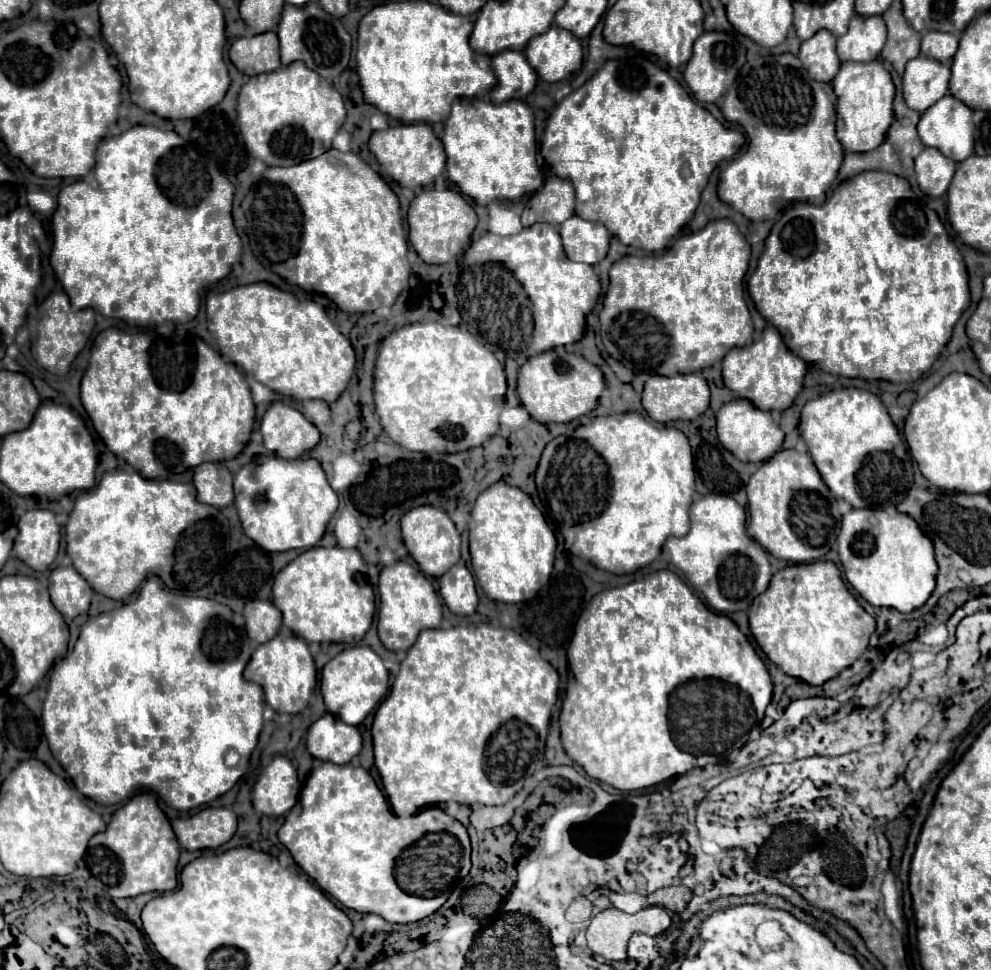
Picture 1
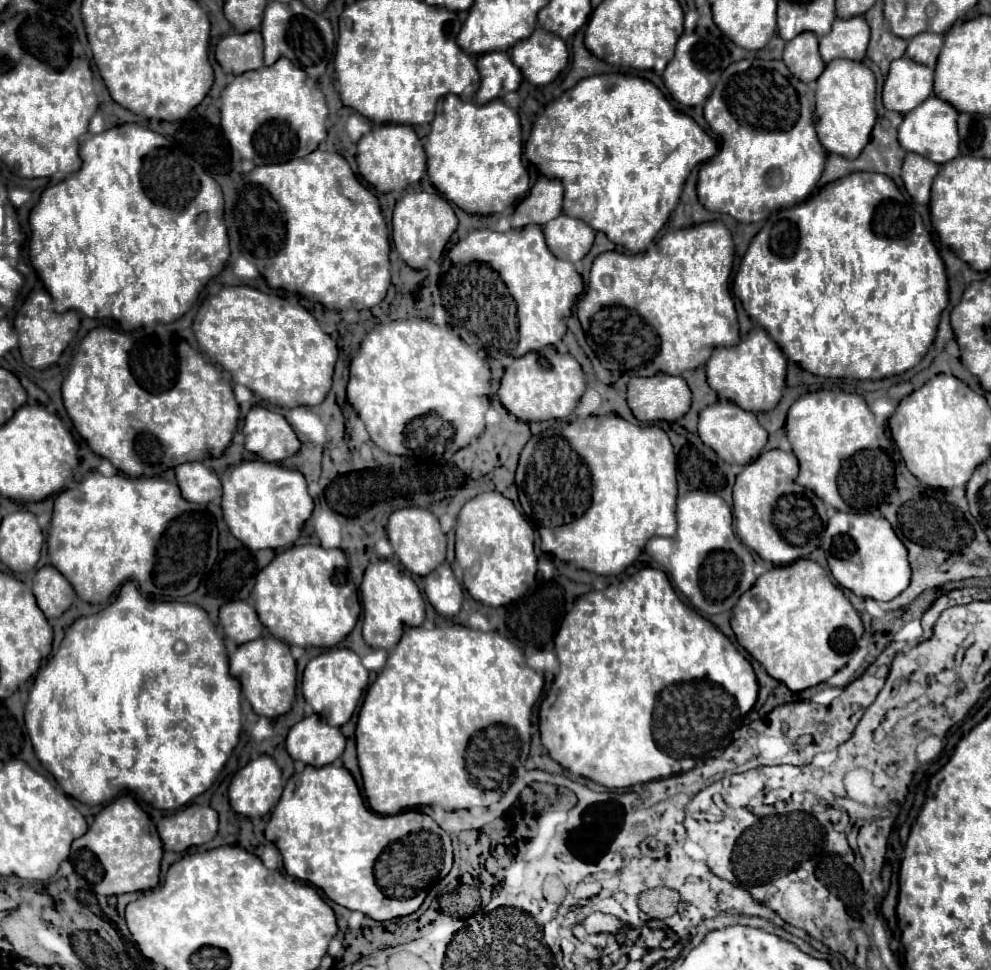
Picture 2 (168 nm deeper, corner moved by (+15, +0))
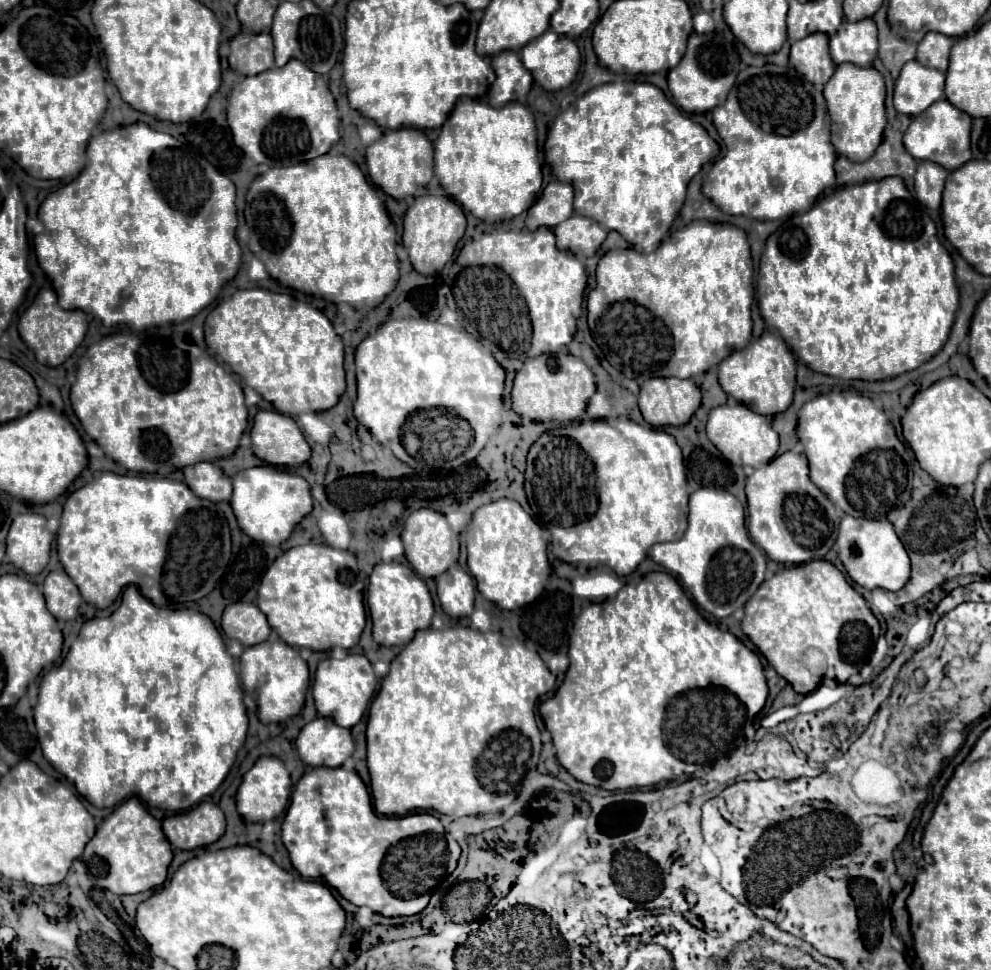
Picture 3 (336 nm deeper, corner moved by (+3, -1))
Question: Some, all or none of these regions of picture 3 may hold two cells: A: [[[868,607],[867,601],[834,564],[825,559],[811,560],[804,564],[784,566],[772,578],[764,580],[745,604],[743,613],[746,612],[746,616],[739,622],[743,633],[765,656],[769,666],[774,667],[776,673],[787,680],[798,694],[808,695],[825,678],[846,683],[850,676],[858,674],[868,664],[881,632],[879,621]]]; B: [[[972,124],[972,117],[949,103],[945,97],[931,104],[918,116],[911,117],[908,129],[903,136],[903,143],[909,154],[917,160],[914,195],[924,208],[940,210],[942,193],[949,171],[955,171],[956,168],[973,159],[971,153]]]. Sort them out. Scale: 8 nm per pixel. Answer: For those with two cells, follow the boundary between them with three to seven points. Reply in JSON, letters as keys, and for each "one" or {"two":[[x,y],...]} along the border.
{"A":"one","B":{"two":[[917,161],[919,159],[929,159],[935,161],[948,171]]}}

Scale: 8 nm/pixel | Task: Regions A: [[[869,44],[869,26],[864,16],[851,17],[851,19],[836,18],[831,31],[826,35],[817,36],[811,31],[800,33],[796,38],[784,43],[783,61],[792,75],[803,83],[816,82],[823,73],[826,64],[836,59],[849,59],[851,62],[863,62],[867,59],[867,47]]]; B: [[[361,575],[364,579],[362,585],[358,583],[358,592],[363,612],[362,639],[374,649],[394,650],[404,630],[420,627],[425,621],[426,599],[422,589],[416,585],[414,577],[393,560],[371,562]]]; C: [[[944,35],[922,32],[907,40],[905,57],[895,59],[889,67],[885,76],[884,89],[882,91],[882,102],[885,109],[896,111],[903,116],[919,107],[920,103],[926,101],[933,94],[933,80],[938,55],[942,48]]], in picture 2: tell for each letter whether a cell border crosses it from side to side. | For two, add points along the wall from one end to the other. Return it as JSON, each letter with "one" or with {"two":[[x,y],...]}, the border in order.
{"A":{"two":[[819,36],[818,51],[820,58],[825,64]]},"B":"one","C":{"two":[[905,56],[920,62],[934,70]]}}

